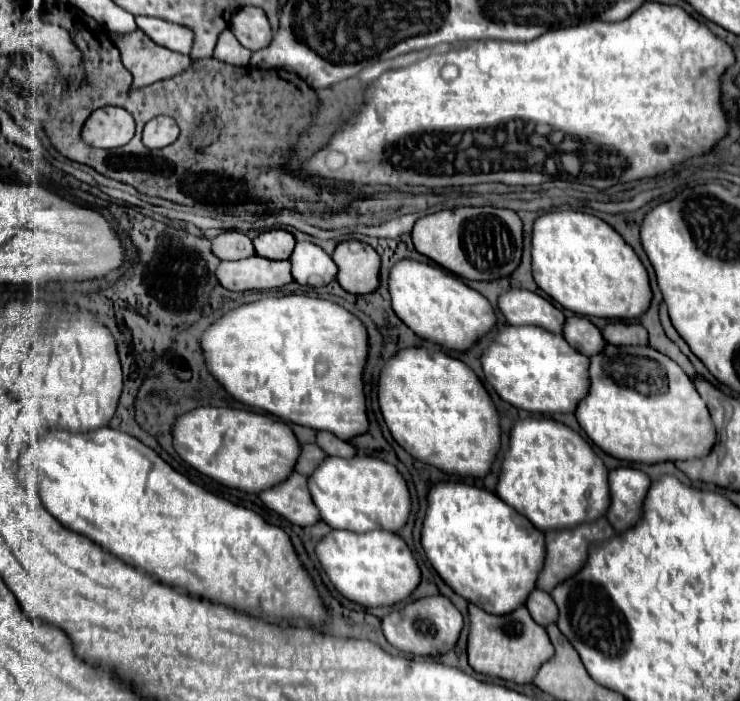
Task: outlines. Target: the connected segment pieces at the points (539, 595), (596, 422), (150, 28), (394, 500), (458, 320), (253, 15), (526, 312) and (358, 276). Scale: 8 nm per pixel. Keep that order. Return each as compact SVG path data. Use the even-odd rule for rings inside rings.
M533 589L527 597L527 609L531 613L531 617L541 623L541 625L547 625L547 623L555 623L555 603L551 599L549 593L541 591L541 589Z
M607 343L603 347L603 351L599 351L597 355L589 357L589 391L587 395L581 399L581 403L575 409L575 417L581 425L581 429L587 433L587 437L605 453L617 457L617 459L625 459L625 461L641 461L641 463L661 463L661 461L677 461L677 459L693 459L693 457L703 457L707 455L707 451L711 451L711 447L715 445L715 429L711 427L711 417L709 411L703 403L703 399L699 397L699 393L695 391L695 385L691 381L691 377L667 355L659 353L657 349L649 347L649 345L611 345Z
M137 17L135 21L137 21L137 27L143 29L161 47L167 47L171 51L179 51L185 55L191 53L195 33L189 27L155 19L155 17Z
M325 457L307 477L307 485L311 499L319 509L321 521L325 521L333 529L347 529L355 533L387 529L395 533L405 525L409 515L411 497L405 479L393 465L375 457Z
M399 259L389 269L389 295L395 315L421 339L433 341L445 349L465 351L497 321L489 301L457 275L447 273L439 265Z
M241 7L231 19L231 31L237 41L251 51L259 51L271 43L271 25L259 7Z
M509 289L497 299L497 307L511 325L539 325L551 333L561 333L565 315L533 291Z
M357 239L341 241L333 251L333 261L339 267L337 281L347 293L371 293L379 285L379 255Z

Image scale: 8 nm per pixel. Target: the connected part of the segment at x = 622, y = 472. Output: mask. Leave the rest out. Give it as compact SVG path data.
M617 467L609 471L609 491L611 503L605 513L607 521L615 531L623 531L623 527L631 527L631 519L635 519L635 511L639 511L639 503L647 493L651 479L631 467Z

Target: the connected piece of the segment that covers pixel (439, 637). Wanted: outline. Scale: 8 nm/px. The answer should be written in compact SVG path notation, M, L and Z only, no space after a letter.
M431 595L407 603L405 607L391 611L381 619L381 629L385 639L399 651L415 653L415 655L439 655L449 651L463 627L463 617L455 609L455 605L443 595Z

